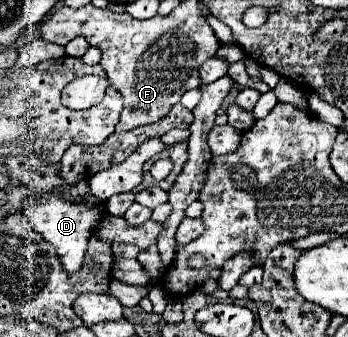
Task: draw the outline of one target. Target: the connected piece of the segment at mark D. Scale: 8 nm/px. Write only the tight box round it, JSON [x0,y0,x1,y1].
[24,196,100,274]

